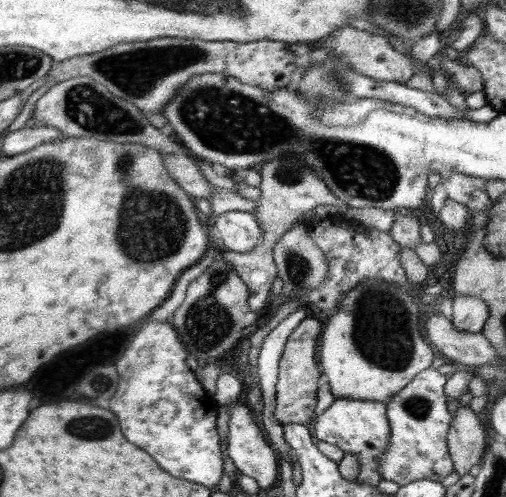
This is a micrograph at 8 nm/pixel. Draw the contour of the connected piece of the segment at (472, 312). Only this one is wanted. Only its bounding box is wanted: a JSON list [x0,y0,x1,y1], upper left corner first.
[451,296,490,332]

